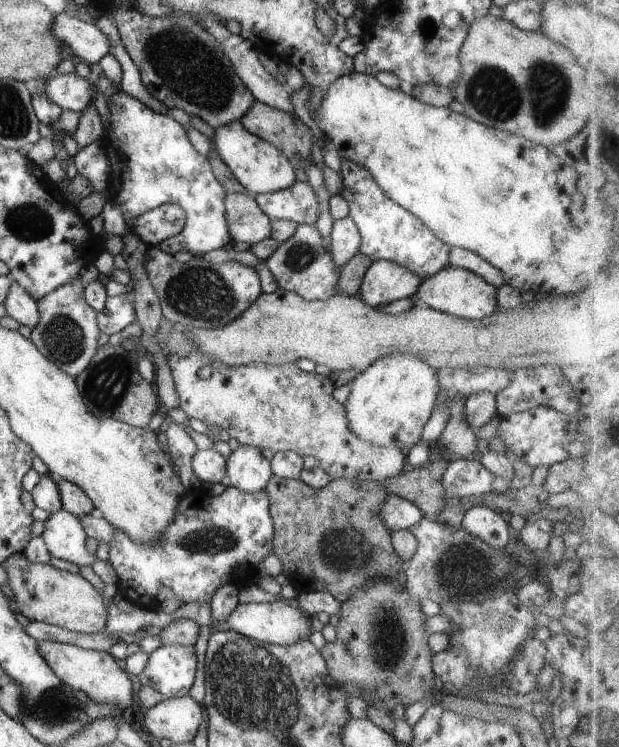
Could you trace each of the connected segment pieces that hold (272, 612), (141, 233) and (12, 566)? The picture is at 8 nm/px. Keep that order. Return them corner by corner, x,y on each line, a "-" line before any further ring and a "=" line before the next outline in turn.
278,600
274,603
238,603
236,610
228,616
230,630
236,631
242,636
264,642
264,644
273,644
280,646
290,646
296,644
300,638
310,638
314,628
317,626
313,618
308,617
293,602
=
164,204
154,210
141,214
138,218
134,218
132,220
132,230
127,230
127,232
137,234
137,237
144,241
149,248
158,247
160,242
180,234
184,230
184,224
186,224
186,212
182,210
182,206
178,206
178,204
=
23,552
12,553
3,566
18,612
30,621
55,624
84,634
101,632
106,628
108,610
102,594
81,575
57,569
50,564
32,564

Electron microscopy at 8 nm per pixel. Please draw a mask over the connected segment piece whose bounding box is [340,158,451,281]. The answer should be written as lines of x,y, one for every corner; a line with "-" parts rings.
348,158
341,159
342,190
340,194
348,203
349,217
359,230
362,242
359,248
360,254
370,258
372,262
376,260
398,262
406,270
420,276
422,281
451,266
451,246
438,240
432,230
426,228
426,224
420,220
420,217
414,216
402,206
398,206
396,202
392,202
366,168
362,168
360,164

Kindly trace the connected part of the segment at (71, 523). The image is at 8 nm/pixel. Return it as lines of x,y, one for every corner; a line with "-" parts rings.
62,509
52,512
43,523
41,537
54,558
72,562
79,567
91,566
96,562
96,555
86,546
88,535
77,516

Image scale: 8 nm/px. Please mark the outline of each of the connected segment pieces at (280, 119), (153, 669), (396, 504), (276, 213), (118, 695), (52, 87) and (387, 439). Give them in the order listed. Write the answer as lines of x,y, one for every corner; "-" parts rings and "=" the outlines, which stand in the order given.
255,101
250,110
247,110
246,114
240,118
240,122
250,134
268,141
281,150
295,170
305,170
312,164
312,144
314,144
312,133
310,128
295,114
286,114
260,101
=
163,646
149,654
139,683
163,694
166,699
188,695
196,680
198,658
194,646
=
388,496
388,500
380,508
380,520
390,530
390,534
394,530
404,530
418,524
424,516
424,512
416,504
399,496
=
296,181
290,188
254,197
260,210
270,220
290,220
299,225
318,222
320,202
316,190
306,181
=
40,641
39,644
42,658
60,682
84,692
96,704
113,704
121,710
130,708
134,696
133,681
109,653
83,649
69,643
=
74,72
50,76
46,82
46,96
61,106
62,110
82,112
92,99
92,84
88,78
=
412,352
379,358
366,370
358,373
356,378
353,378
352,382
349,383
351,391
346,402
342,404
346,408
348,428
364,442
370,442
374,446
398,448
406,455
407,450
422,439
422,428
426,426
430,416
432,416
434,402
436,402
438,392
440,392
439,385
436,369
428,366
420,356
416,356

